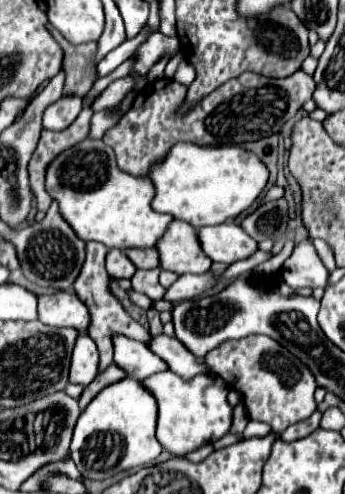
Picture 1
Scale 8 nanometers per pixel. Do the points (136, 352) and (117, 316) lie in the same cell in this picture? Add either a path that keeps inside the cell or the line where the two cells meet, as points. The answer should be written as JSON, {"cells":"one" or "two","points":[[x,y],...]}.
{"cells":"two","points":[[113,361],[112,336],[114,334],[123,334],[128,338],[147,344]]}

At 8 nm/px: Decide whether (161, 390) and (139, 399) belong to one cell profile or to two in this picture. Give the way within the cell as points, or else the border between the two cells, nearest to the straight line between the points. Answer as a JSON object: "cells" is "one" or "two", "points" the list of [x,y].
{"cells":"two","points":[[140,381],[140,384],[143,384],[143,387],[156,399],[158,415],[155,435],[158,442],[162,445],[163,451]]}

